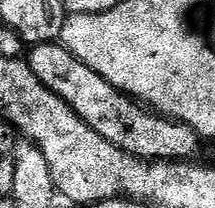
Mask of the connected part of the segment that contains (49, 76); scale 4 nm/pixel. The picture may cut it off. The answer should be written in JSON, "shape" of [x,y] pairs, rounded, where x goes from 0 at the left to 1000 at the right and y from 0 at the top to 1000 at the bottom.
{"shape":[[[195,202],[158,216],[130,245],[135,322],[200,385],[237,442],[256,442],[335,519],[405,596],[405,615],[442,615],[479,673],[535,692],[633,760],[726,769],[735,779],[837,779],[912,764],[926,649],[860,587],[809,587],[800,567],[763,563],[660,495],[535,423],[460,346],[442,346],[386,288],[367,288],[298,216],[265,202]]]}

